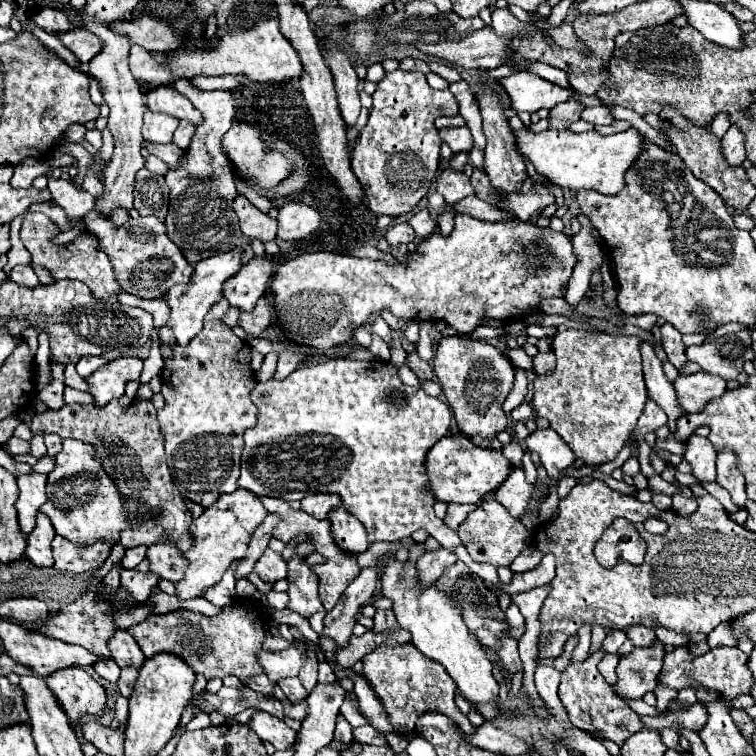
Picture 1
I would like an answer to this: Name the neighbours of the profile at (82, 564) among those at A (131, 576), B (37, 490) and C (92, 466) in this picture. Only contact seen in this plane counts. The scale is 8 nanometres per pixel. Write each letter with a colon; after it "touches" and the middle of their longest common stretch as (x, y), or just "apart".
A: apart
B: apart
C: touches (82, 546)

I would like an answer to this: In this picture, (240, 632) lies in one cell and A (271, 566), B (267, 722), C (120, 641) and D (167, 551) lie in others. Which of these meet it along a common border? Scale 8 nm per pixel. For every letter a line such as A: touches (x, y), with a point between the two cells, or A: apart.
A: apart
B: apart
C: touches (136, 643)
D: apart

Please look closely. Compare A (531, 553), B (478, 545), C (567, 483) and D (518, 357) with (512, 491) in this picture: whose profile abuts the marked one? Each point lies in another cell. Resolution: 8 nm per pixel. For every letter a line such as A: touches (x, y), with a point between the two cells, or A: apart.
A: apart
B: touches (505, 507)
C: apart
D: apart

